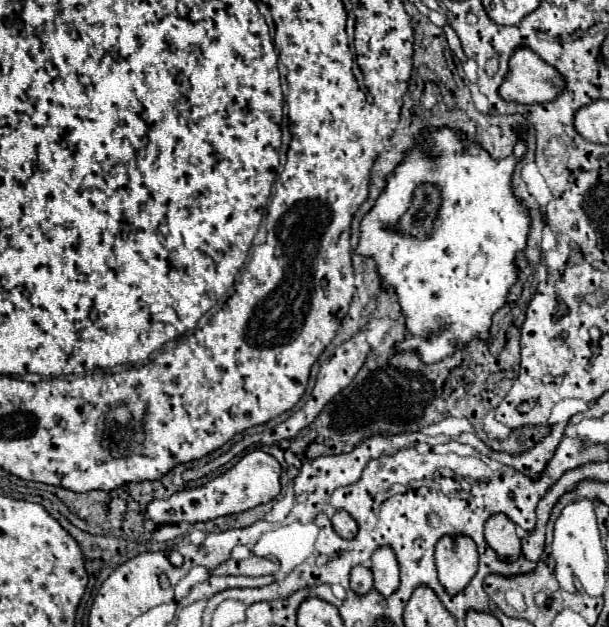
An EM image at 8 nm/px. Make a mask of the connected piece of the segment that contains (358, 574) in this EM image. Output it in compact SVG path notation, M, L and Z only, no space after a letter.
M356 566L352 568L350 572L350 588L358 594L358 596L364 596L372 590L374 586L374 580L372 580L372 572L366 568L366 566Z

